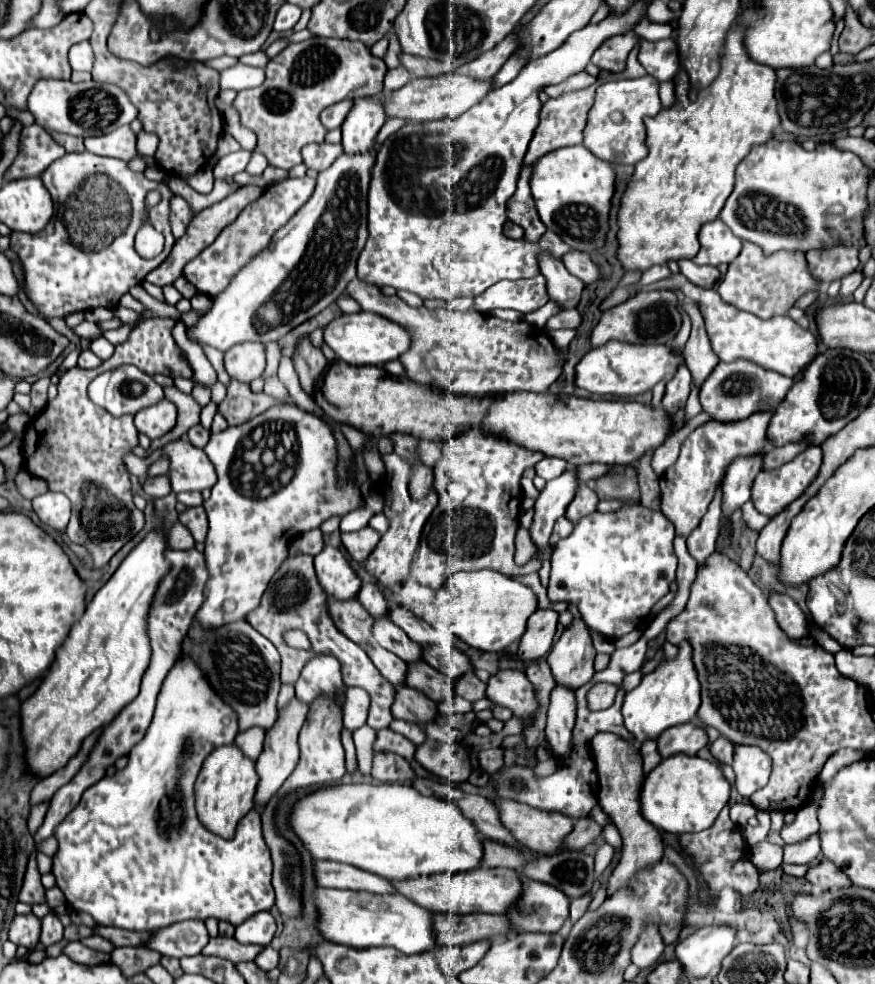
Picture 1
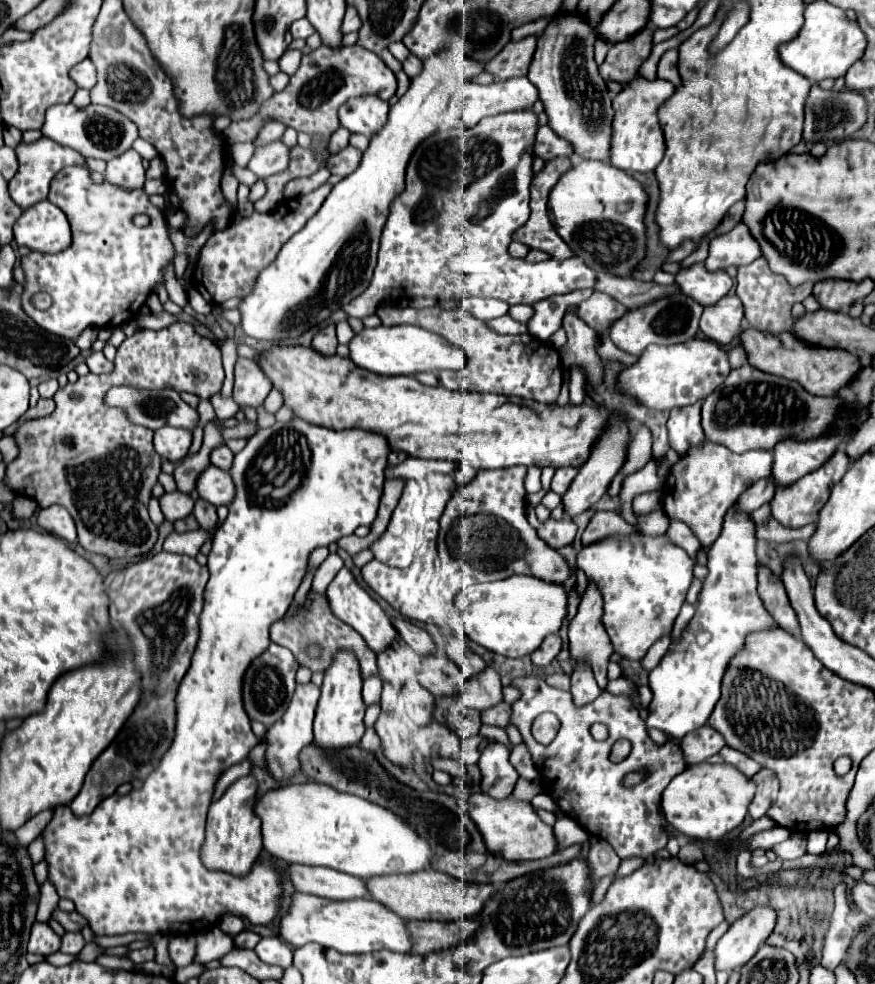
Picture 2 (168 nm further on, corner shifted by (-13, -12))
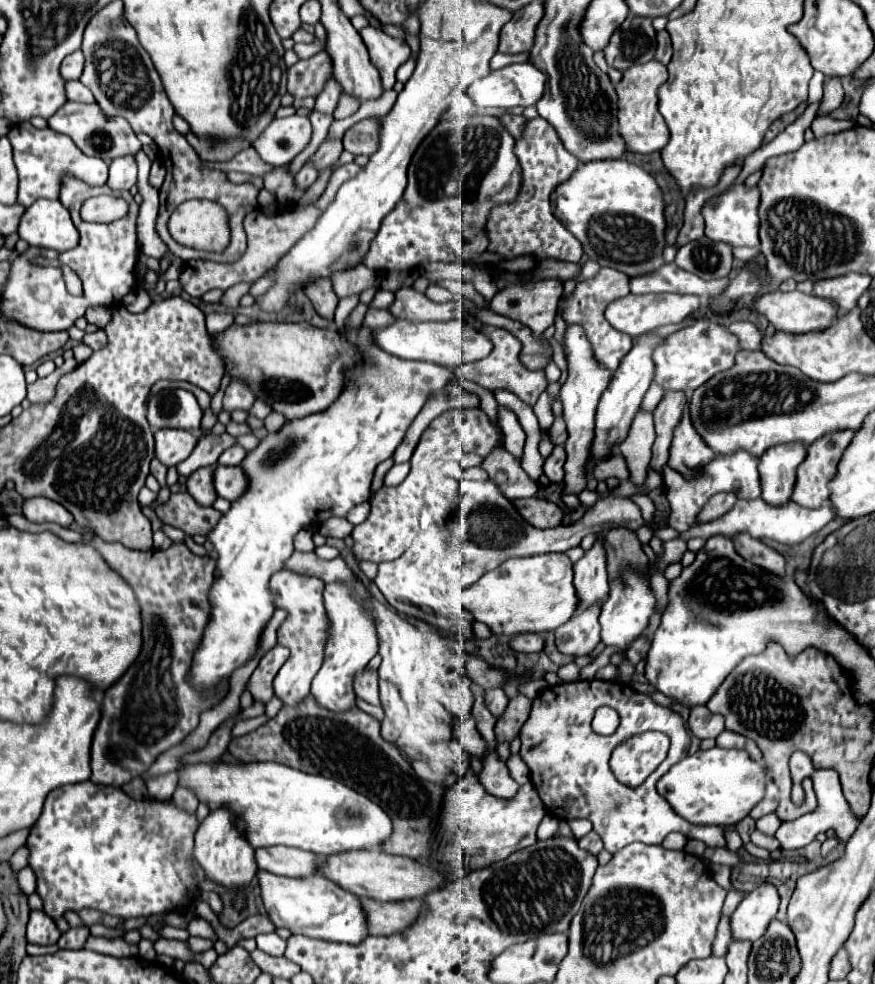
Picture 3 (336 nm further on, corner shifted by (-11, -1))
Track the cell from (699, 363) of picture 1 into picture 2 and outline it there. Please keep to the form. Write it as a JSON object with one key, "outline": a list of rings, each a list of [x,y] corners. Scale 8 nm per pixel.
{"outline":[[[727,294],[717,304],[705,306],[701,316],[701,330],[709,340],[727,346],[739,334],[741,322],[743,322],[743,304],[737,296]]]}

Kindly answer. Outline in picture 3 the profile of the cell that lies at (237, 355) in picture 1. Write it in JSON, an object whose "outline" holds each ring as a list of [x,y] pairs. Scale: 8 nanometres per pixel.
{"outline":[[[235,377],[229,383],[229,387],[225,389],[223,407],[227,411],[233,411],[233,409],[245,409],[245,411],[249,411],[253,401],[255,401],[255,395],[253,395],[253,389],[249,387],[249,383],[245,383],[241,377]]]}

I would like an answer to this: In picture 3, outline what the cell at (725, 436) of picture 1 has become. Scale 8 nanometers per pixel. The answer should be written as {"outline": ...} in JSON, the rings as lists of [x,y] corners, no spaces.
{"outline":[[[735,451],[731,455],[715,455],[715,459],[707,463],[703,475],[687,479],[687,481],[683,475],[679,475],[669,465],[665,465],[665,471],[663,471],[665,495],[673,509],[673,515],[669,515],[669,525],[677,529],[679,533],[689,531],[691,527],[697,525],[697,515],[701,507],[707,503],[707,499],[721,491],[735,491],[739,499],[761,497],[761,479],[759,479],[757,467],[759,467],[759,459],[755,455],[747,455],[747,451]]]}

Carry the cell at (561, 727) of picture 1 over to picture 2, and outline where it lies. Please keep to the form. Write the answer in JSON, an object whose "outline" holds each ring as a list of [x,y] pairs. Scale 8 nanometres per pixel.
{"outline":[[[583,662],[575,666],[573,674],[571,674],[571,694],[573,694],[573,702],[577,706],[585,706],[587,702],[595,700],[603,690],[597,686],[595,678],[593,678],[593,670],[591,666],[587,666]]]}

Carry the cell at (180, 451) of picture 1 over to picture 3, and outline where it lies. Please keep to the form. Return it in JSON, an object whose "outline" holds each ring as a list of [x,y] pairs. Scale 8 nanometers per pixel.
{"outline":[[[215,465],[213,469],[213,485],[219,497],[233,501],[245,493],[247,479],[241,467],[225,467],[225,465]]]}

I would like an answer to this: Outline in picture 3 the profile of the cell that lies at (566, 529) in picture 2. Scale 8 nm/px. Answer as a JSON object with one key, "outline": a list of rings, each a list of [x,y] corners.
{"outline":[[[529,497],[529,499],[515,499],[513,505],[517,507],[517,511],[525,517],[525,521],[529,521],[535,527],[557,527],[563,523],[563,509],[551,501],[545,499],[537,499],[537,497]]]}

